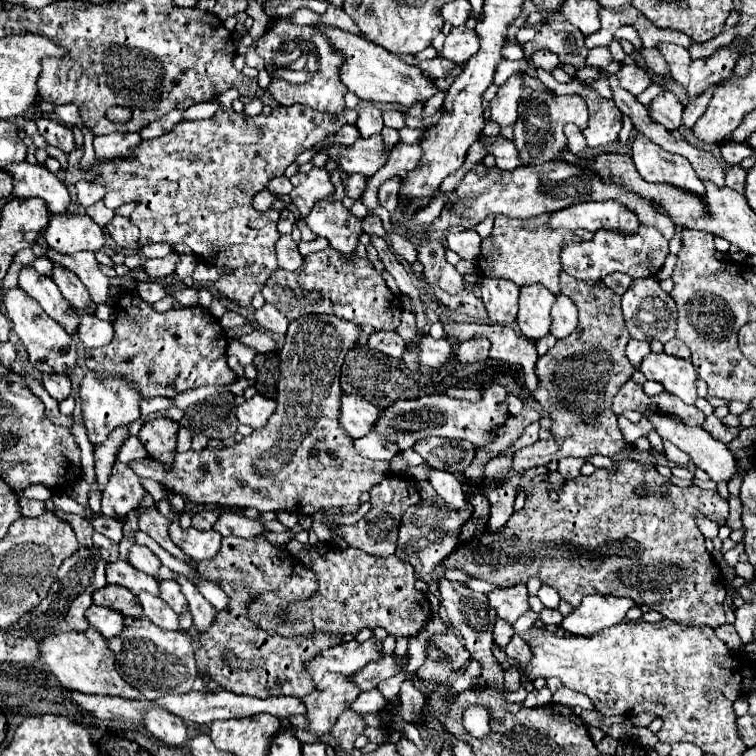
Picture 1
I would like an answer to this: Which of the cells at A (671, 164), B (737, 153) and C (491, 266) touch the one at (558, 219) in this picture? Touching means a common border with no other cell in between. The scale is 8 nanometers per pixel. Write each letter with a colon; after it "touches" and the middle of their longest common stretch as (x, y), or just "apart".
A: apart
B: apart
C: touches (557, 228)

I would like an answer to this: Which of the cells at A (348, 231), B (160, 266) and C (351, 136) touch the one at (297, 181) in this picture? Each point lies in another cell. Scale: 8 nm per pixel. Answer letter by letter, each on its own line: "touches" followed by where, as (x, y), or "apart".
A: touches (315, 202)
B: apart
C: apart

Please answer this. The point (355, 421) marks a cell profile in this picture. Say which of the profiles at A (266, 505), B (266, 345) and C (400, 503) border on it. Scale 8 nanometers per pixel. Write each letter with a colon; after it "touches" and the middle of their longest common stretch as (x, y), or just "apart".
A: touches (338, 421)
B: apart
C: apart

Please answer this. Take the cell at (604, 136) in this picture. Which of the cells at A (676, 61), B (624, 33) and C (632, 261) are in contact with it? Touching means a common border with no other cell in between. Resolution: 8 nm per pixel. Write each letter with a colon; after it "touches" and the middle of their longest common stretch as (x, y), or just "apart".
A: apart
B: apart
C: apart

